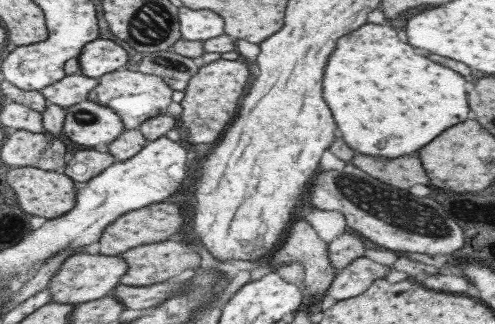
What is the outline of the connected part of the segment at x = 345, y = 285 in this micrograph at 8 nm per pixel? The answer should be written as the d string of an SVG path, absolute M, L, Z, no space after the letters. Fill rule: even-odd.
M359 257L335 272L335 278L331 280L324 296L333 297L338 302L361 295L371 282L385 277L387 271L389 271L389 266L379 265L367 257Z

